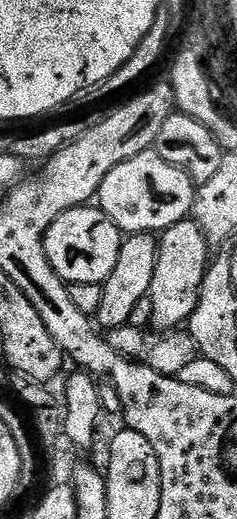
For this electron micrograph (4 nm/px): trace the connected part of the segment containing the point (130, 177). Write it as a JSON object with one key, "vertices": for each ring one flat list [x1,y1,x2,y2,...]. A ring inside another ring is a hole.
{"vertices":[[149,149,138,153,138,157,130,157,130,161,122,161,122,165,114,165,114,169,106,173,106,181,100,186,98,206,125,236,150,235,162,233,170,229,170,225,178,225,178,221,189,218,197,190,197,184,178,169,178,165,162,161,158,152]]}

